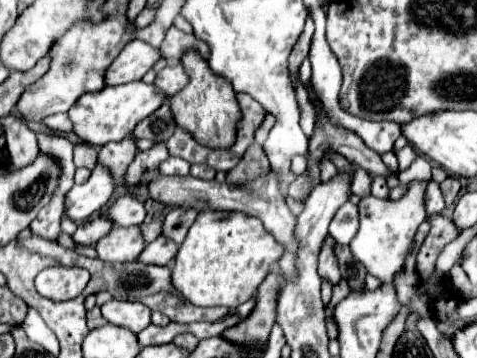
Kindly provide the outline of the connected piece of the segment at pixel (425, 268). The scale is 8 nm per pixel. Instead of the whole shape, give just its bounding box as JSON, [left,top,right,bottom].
[417,215,461,281]

